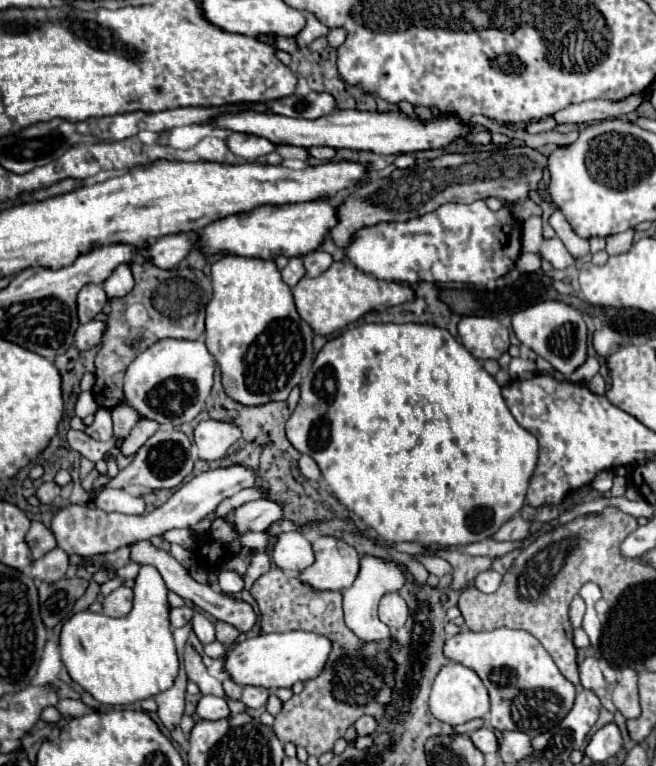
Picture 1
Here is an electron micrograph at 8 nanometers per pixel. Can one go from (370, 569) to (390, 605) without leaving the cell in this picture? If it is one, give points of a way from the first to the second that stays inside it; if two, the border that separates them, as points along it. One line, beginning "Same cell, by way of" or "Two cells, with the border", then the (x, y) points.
Two cells, with the border (393, 632), (384, 622), (381, 622), (379, 620), (378, 605), (381, 601), (381, 598), (385, 594), (388, 594), (389, 592), (398, 592)

